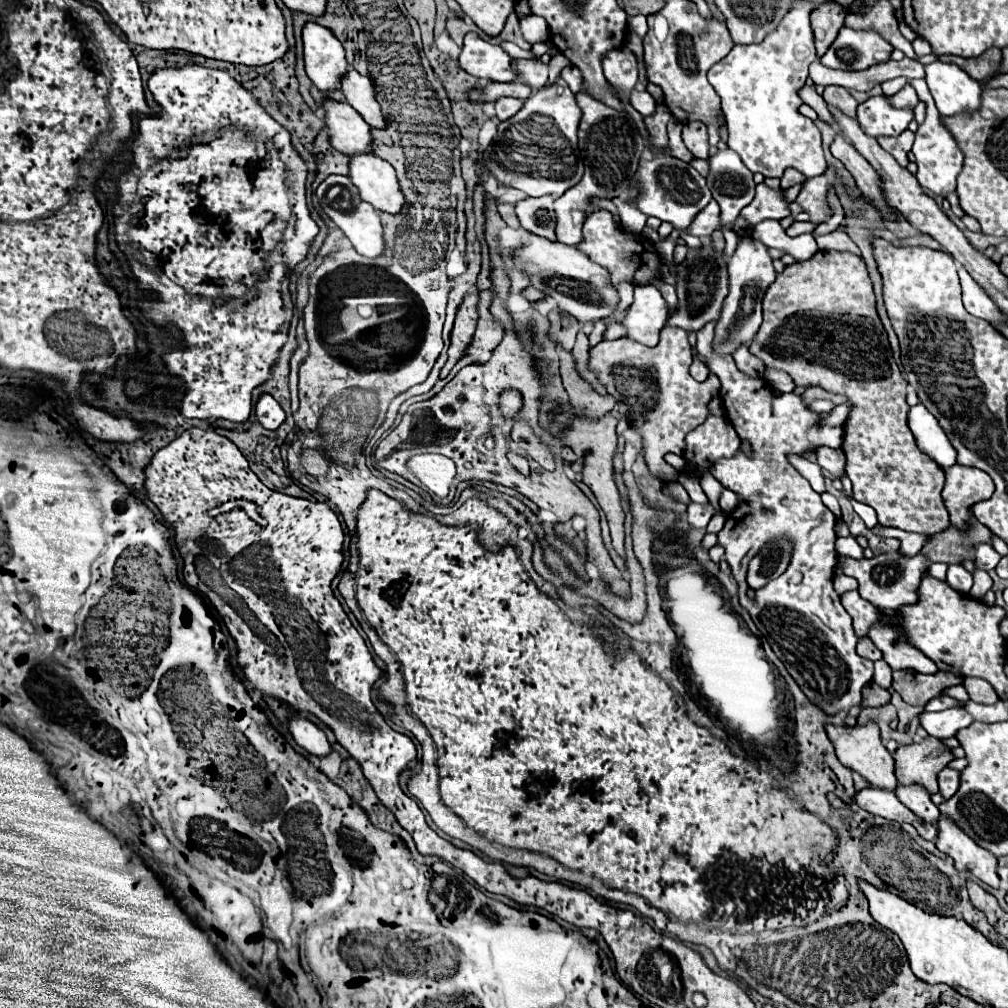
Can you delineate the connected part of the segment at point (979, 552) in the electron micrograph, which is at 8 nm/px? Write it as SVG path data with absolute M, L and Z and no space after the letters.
M979 543L979 545L973 545L973 555L975 555L975 565L979 569L985 569L985 571L991 571L997 567L1001 555L993 549L993 545L989 543Z

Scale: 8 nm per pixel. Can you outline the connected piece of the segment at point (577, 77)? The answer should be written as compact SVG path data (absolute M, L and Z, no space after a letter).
M573 65L565 67L565 69L563 69L563 79L567 81L567 85L571 87L573 93L583 91L583 79L581 79L581 71L579 71L577 67L573 67Z

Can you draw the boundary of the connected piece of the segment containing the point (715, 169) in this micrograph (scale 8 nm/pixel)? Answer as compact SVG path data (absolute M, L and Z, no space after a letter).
M731 149L719 151L709 159L709 163L711 171L707 175L707 187L721 207L721 225L731 227L739 211L755 197L753 173Z

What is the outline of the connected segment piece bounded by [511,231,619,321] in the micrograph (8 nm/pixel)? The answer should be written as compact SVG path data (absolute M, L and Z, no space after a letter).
M529 231L527 235L529 235L529 243L513 249L511 259L515 267L529 277L529 283L535 289L557 299L561 311L573 315L579 321L597 321L607 317L615 309L619 297L615 287L611 285L607 269L589 261L589 257L575 247L567 247L551 239L543 239L541 235L531 235Z

